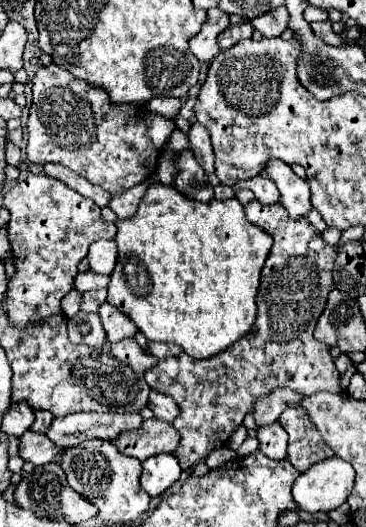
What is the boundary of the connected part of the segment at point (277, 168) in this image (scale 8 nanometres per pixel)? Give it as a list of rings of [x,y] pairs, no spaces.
[[[271,159],[261,169],[261,177],[271,179],[279,187],[281,205],[289,211],[291,219],[299,219],[309,213],[311,209],[309,185],[305,179],[297,177],[287,163],[281,163],[279,159]]]

